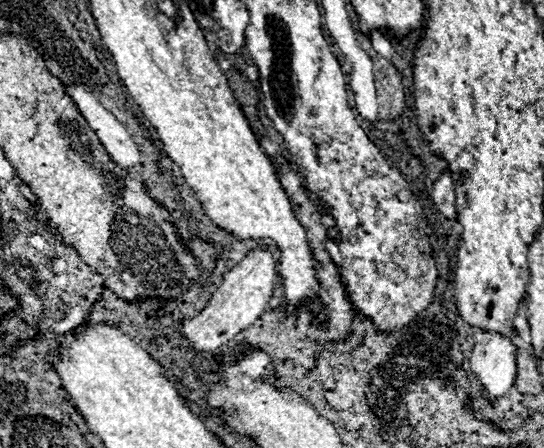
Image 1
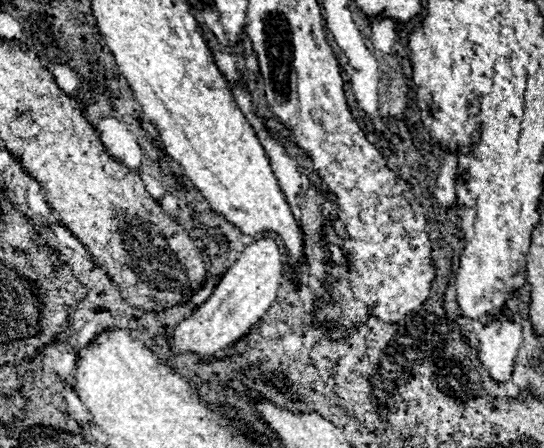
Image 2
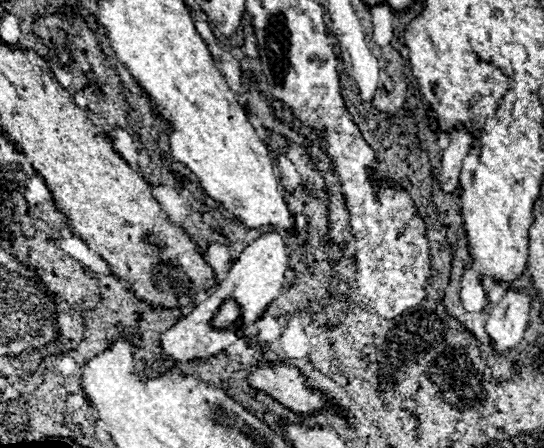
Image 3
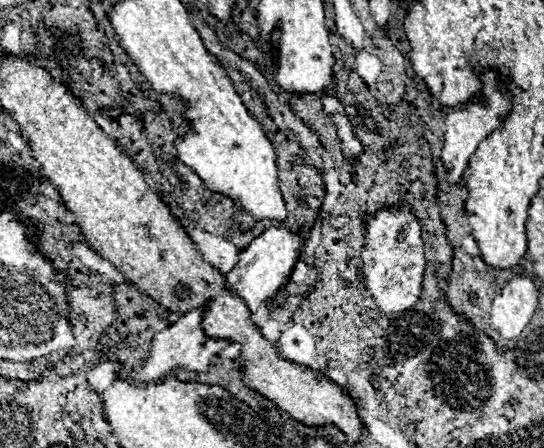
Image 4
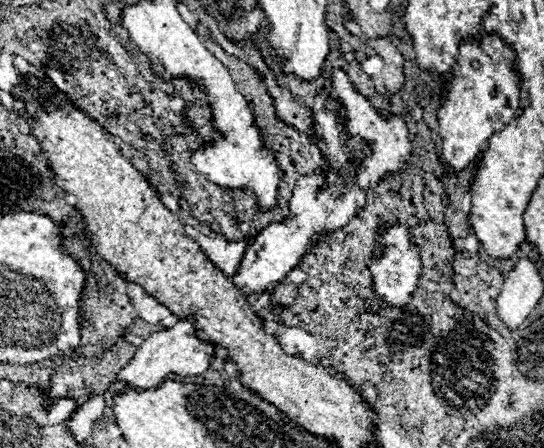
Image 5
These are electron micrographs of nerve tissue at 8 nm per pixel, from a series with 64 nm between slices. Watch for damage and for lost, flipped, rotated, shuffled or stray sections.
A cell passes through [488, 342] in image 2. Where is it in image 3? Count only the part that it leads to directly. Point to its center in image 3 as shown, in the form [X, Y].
[509, 319]

